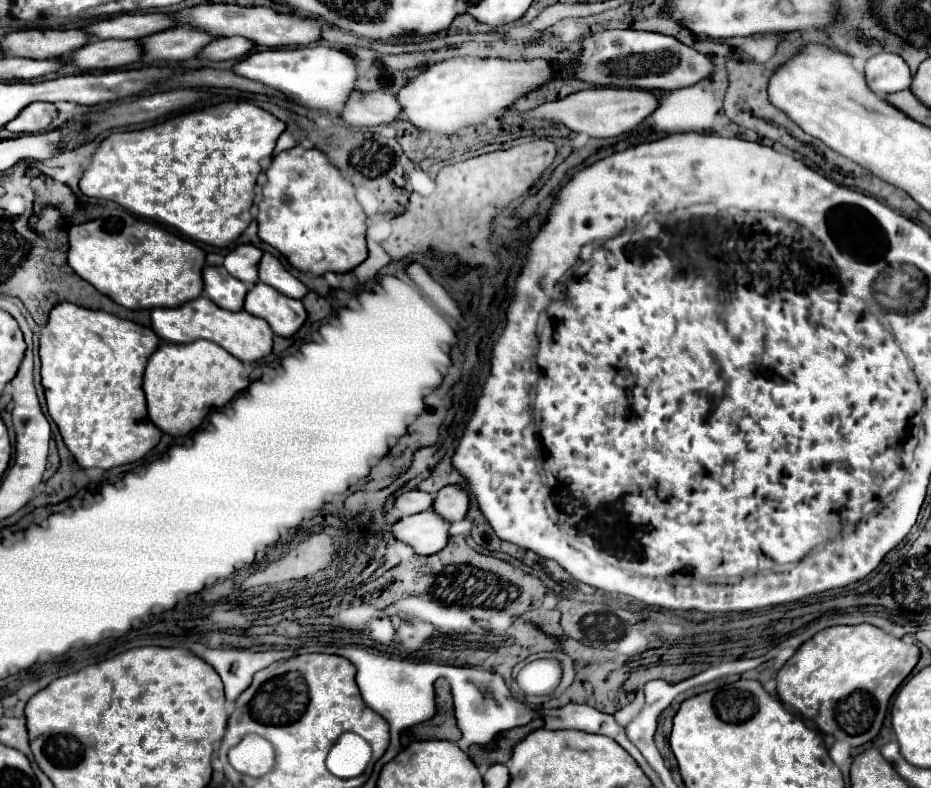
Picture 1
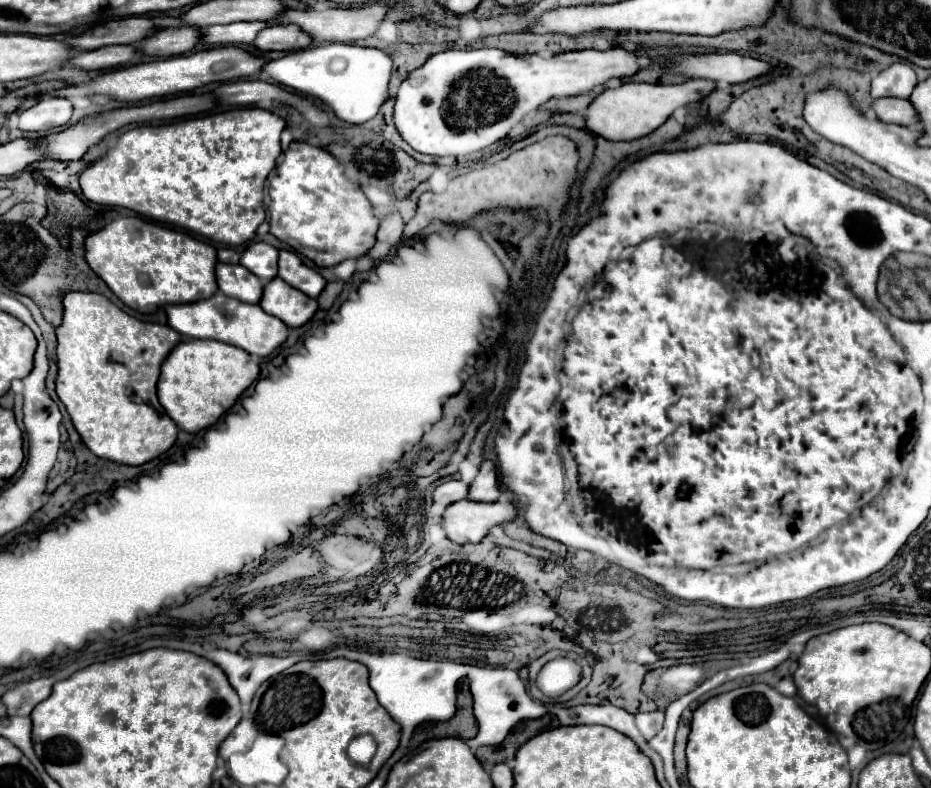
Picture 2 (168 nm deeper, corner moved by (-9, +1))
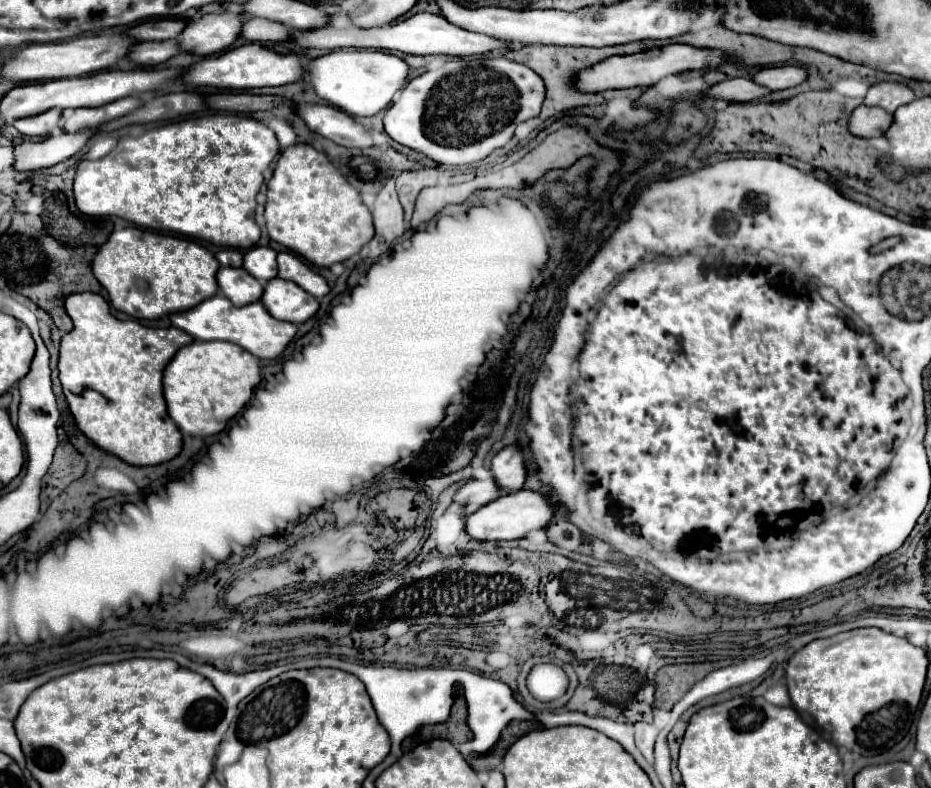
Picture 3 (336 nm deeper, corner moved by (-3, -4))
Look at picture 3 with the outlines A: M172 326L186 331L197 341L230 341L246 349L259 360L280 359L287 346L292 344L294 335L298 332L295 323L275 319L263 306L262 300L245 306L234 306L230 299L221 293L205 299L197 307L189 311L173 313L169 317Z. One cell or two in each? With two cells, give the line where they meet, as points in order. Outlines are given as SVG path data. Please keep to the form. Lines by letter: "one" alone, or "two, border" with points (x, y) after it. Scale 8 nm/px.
A: one

